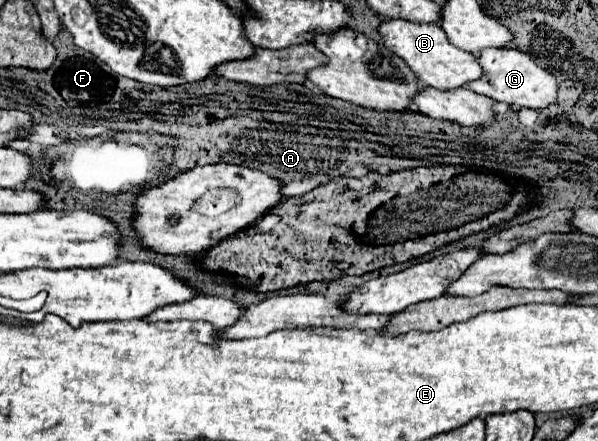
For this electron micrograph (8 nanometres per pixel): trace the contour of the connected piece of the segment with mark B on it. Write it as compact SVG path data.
M388 19L378 27L378 31L384 39L384 47L396 53L400 59L404 59L406 65L414 71L414 75L428 87L462 87L468 81L478 79L482 75L478 59L472 53L454 47L438 23L410 23L404 19Z

